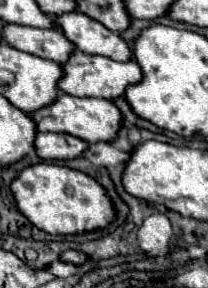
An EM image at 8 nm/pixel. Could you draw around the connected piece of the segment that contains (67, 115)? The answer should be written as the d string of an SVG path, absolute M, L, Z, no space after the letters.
M58 93L56 101L52 105L46 105L34 113L30 113L30 119L36 125L36 131L56 131L56 133L68 133L74 135L86 143L98 143L98 141L112 141L120 129L120 111L116 105L108 99L96 99L96 97L72 97Z

